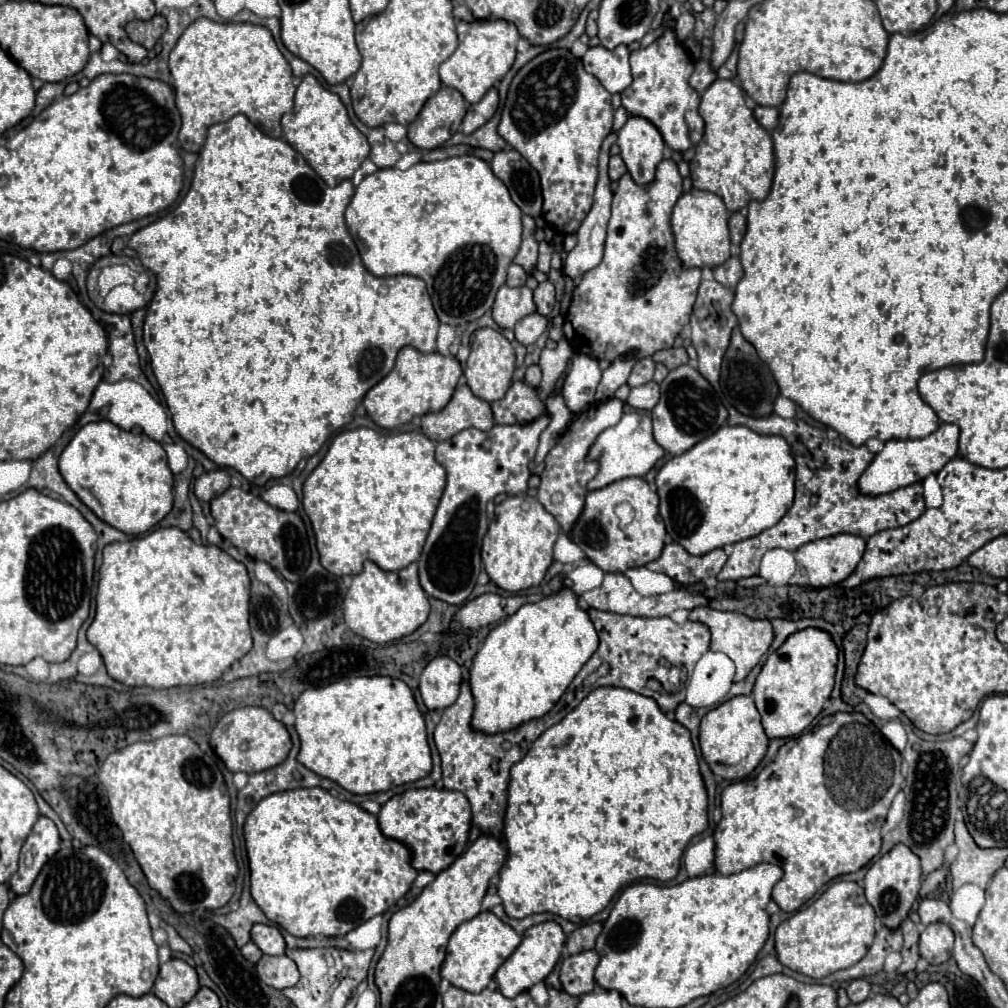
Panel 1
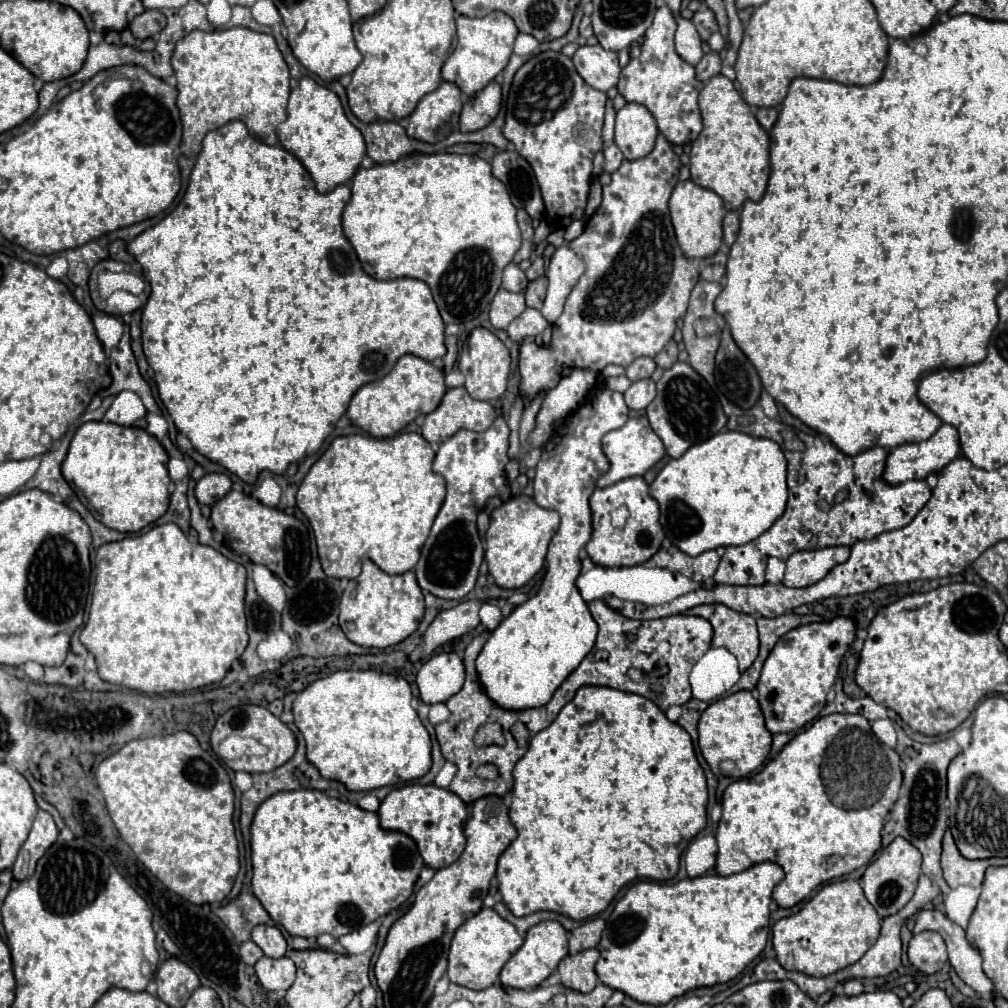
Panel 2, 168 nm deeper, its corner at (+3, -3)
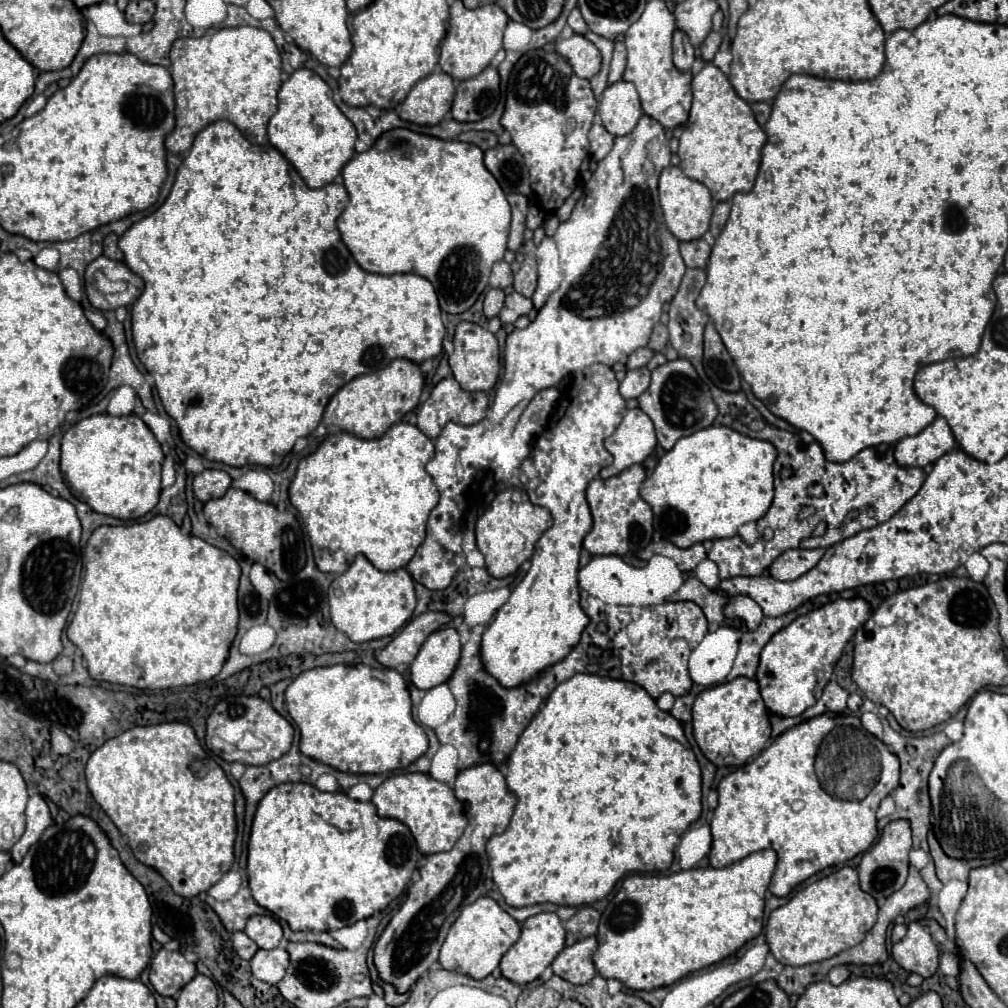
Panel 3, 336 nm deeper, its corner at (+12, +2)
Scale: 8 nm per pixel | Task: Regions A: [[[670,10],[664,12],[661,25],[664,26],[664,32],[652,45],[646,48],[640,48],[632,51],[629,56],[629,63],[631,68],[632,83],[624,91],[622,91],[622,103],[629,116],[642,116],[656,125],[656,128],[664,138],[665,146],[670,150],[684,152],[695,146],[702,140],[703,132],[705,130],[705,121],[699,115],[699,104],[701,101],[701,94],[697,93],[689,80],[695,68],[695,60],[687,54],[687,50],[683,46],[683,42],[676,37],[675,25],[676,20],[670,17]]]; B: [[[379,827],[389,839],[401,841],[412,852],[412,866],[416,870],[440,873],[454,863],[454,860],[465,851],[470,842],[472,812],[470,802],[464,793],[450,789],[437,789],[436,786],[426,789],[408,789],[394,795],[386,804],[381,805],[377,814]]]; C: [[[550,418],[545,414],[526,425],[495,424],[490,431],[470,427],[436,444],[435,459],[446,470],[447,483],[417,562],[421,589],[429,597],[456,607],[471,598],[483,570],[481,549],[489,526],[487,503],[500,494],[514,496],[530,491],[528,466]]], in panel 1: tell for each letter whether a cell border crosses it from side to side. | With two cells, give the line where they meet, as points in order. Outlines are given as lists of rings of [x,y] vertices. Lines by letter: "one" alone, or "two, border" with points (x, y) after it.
A: one
B: one
C: one

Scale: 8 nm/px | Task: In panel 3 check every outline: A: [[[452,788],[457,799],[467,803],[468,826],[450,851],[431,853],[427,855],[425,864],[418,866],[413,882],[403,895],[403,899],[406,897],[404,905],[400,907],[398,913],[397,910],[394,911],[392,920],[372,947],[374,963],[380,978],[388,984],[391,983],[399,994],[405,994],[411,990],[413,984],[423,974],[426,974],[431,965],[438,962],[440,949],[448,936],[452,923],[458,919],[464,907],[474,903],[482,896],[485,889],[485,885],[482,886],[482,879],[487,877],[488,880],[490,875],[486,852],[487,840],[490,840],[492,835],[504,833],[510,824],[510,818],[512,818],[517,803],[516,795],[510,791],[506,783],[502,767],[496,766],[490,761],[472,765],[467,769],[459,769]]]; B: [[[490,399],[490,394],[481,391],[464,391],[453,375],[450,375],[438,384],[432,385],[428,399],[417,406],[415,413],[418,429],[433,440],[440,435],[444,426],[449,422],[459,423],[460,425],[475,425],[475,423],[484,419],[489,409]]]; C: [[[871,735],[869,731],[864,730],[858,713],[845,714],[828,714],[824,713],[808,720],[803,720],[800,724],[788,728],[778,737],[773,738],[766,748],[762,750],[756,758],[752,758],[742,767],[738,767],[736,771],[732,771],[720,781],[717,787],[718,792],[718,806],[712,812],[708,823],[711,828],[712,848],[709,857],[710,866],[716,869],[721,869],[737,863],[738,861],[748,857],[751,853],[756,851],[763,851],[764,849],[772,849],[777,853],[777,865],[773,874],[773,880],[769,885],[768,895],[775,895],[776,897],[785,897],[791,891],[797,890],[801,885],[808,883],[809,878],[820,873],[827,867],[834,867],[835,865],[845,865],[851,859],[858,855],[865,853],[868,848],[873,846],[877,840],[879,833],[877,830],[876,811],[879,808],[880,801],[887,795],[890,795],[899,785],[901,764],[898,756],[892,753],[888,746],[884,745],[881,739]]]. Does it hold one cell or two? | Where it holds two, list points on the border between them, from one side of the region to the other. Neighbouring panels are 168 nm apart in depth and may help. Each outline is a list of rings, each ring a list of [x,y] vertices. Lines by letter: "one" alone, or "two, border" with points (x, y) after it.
A: one
B: one
C: one

